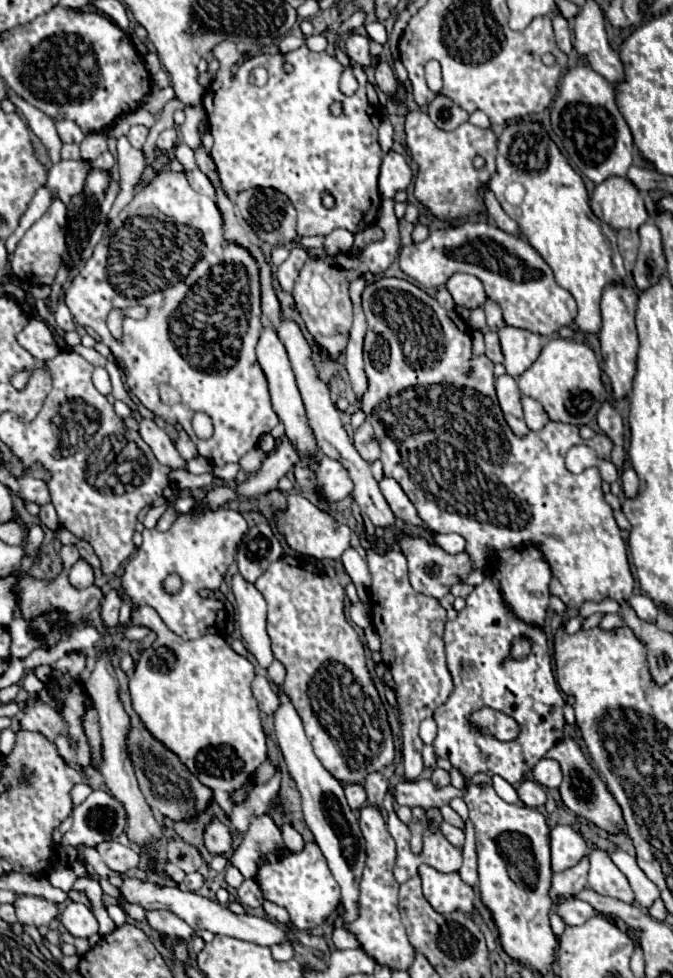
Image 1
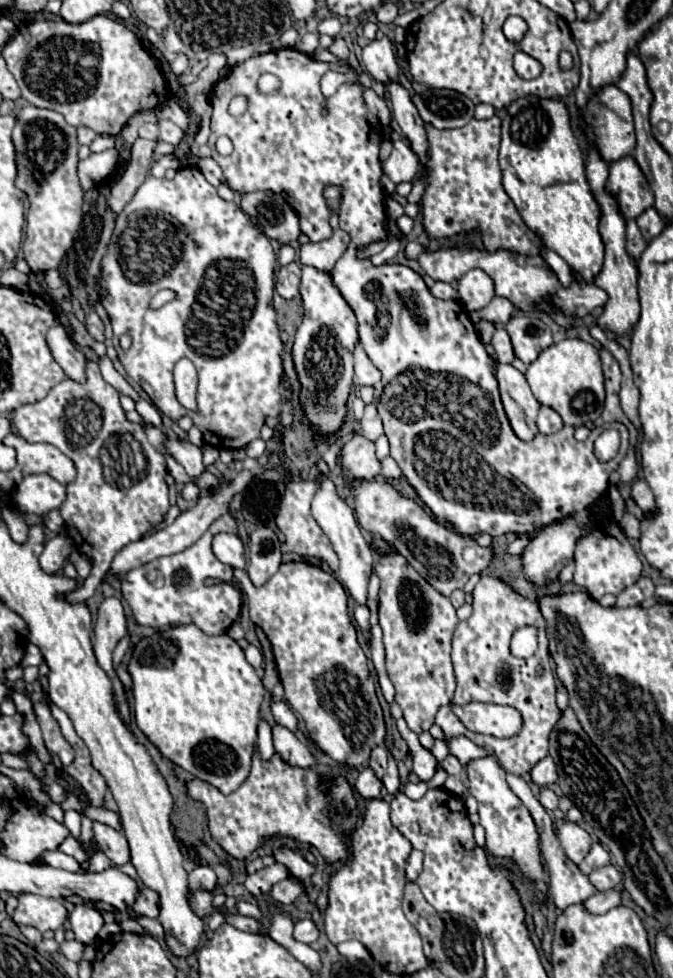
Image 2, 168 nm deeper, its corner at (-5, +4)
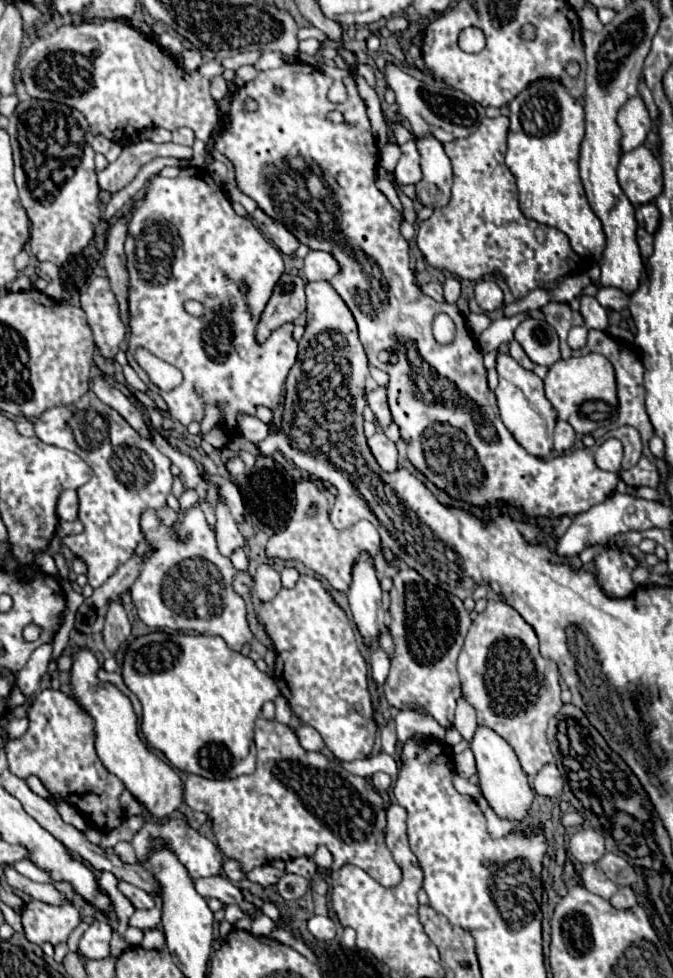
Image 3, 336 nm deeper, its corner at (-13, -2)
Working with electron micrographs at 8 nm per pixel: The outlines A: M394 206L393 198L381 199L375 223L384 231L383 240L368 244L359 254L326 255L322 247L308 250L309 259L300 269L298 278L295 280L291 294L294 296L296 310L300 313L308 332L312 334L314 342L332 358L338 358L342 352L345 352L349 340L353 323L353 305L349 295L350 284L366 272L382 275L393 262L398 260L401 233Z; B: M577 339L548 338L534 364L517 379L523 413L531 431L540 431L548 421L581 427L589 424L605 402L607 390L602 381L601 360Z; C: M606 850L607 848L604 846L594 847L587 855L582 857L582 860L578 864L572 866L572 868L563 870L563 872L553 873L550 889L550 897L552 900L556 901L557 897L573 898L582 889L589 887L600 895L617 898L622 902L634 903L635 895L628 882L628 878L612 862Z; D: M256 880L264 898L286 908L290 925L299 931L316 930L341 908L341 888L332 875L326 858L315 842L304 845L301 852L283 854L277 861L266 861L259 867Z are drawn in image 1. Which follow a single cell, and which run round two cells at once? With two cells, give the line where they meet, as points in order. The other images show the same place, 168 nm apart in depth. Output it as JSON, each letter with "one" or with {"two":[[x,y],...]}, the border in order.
{"A":"one","B":{"two":[[521,395],[533,397],[543,407],[550,420]]},"C":{"two":[[588,854],[589,868],[586,877],[588,886]]},"D":"one"}

